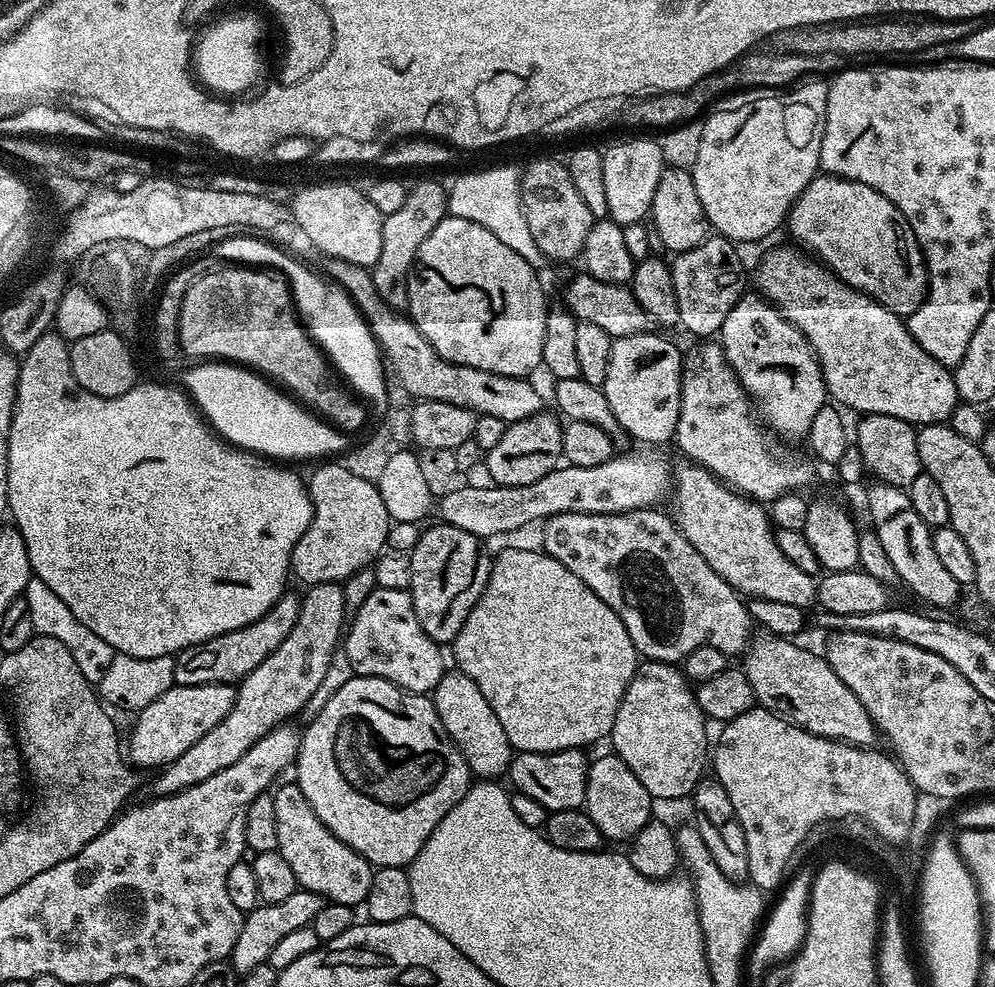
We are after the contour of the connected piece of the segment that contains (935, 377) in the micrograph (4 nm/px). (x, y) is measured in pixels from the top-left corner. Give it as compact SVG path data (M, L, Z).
M791 247L772 248L761 258L760 269L756 272L756 284L760 287L757 289L759 295L773 304L790 323L798 326L798 330L802 330L818 358L829 397L845 409L853 408L856 414L890 414L913 426L951 421L952 411L961 403L955 375L944 364L930 358L918 342L914 342L907 323L901 317L895 316L874 298L842 282L809 253L799 247Z

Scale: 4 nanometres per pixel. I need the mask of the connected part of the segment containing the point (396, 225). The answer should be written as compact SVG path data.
M420 180L409 187L406 206L402 206L395 214L384 217L382 226L382 254L378 254L378 262L372 265L372 281L374 290L390 307L397 310L408 306L408 277L412 275L412 266L416 263L418 246L430 238L430 230L438 226L448 215L448 194L445 185L436 180Z

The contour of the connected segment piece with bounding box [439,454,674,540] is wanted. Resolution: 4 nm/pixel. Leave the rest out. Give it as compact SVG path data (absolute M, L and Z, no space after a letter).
M620 454L601 466L574 467L564 464L532 484L504 487L464 486L450 491L440 504L439 519L482 540L514 532L558 513L622 513L657 507L669 497L674 482L672 468L650 454Z

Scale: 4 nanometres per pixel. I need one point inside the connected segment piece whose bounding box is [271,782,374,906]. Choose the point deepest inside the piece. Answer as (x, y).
(323, 864)

